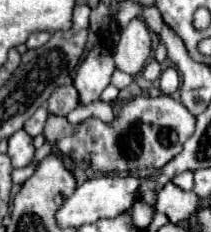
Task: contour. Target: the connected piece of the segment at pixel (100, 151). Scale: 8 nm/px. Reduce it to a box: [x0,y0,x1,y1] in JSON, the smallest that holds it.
[43,96,195,172]

